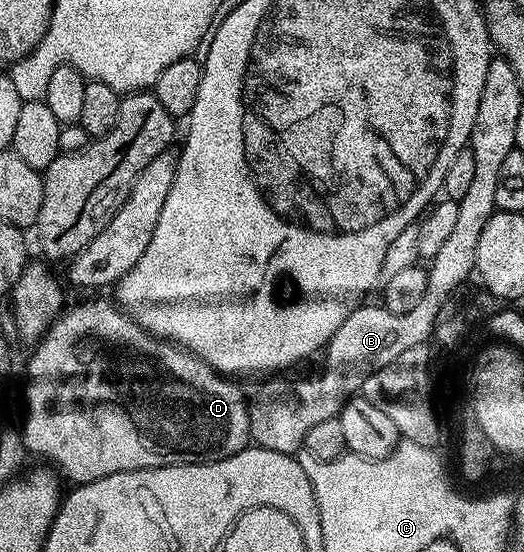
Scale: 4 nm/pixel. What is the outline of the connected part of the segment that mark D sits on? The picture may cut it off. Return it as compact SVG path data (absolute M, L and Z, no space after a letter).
M111 298L109 299L92 299L89 303L80 303L77 307L70 309L68 307L63 314L54 318L44 334L36 339L32 347L34 348L32 356L28 359L28 368L24 371L24 407L28 410L24 415L24 427L22 426L22 442L25 452L29 456L37 455L38 458L53 463L69 479L69 484L79 485L92 483L96 479L110 477L114 473L122 473L123 471L137 471L151 467L178 465L179 463L222 461L249 446L249 400L246 395L244 399L243 389L236 384L239 382L214 370L210 364L202 361L183 346L152 334L145 327L140 326L131 314L125 313Z

